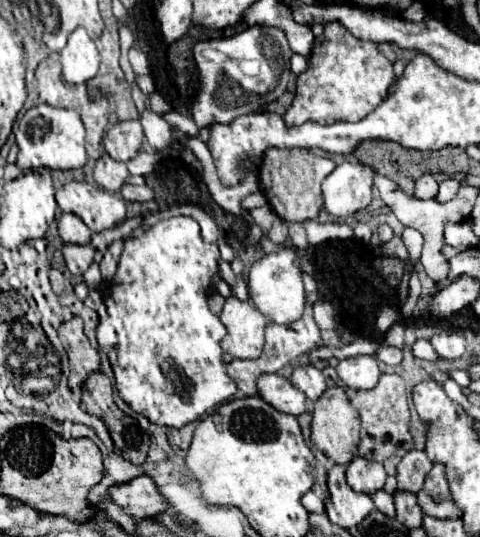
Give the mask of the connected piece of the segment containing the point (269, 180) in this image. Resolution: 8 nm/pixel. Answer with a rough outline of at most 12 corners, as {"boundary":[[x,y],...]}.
{"boundary":[[268,149],[260,187],[284,221],[322,209],[336,163],[308,149]]}

